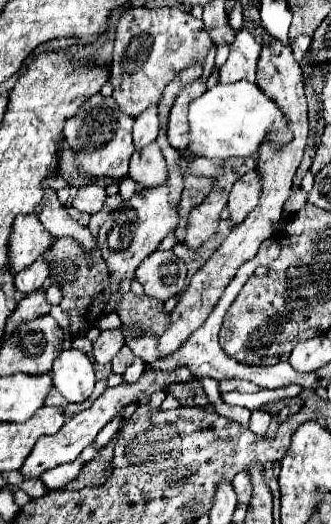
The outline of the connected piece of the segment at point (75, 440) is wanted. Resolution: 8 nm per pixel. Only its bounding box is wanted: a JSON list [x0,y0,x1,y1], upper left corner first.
[20,365,194,479]

